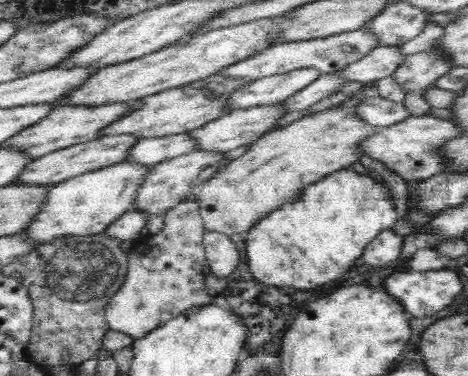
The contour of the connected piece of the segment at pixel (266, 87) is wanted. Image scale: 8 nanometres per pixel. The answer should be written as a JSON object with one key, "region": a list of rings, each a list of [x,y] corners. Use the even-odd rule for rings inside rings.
{"region":[[[309,65],[296,68],[283,74],[274,74],[259,78],[245,90],[233,94],[231,110],[247,108],[249,105],[269,104],[273,101],[285,101],[305,90],[317,78],[323,75],[319,68]]]}

